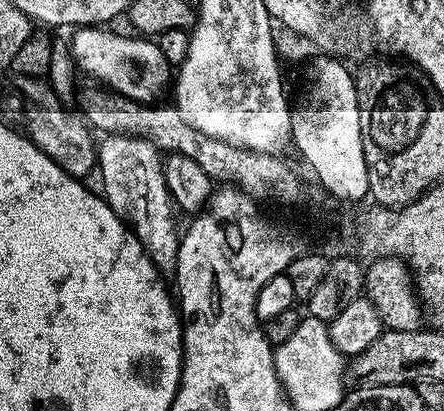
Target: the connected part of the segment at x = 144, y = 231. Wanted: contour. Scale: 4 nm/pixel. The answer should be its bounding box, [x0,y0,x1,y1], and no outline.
[98,134,181,273]

